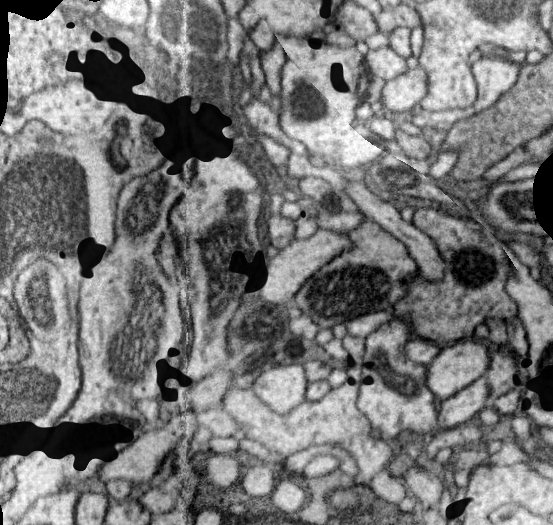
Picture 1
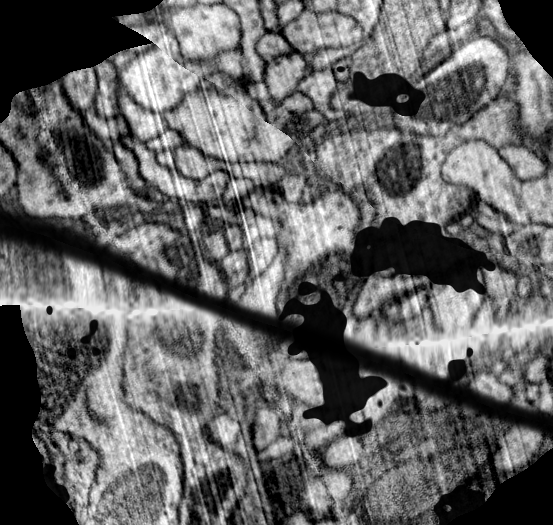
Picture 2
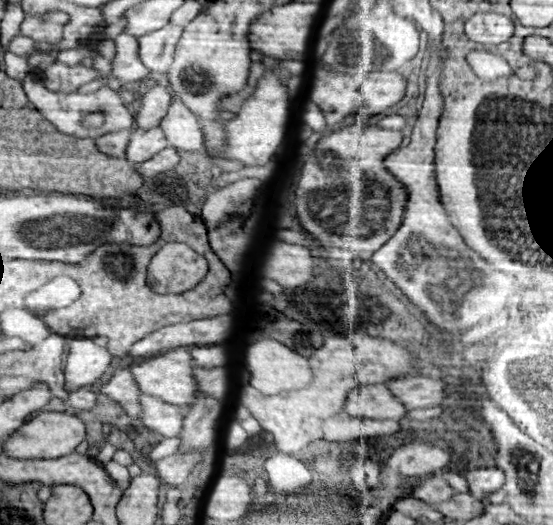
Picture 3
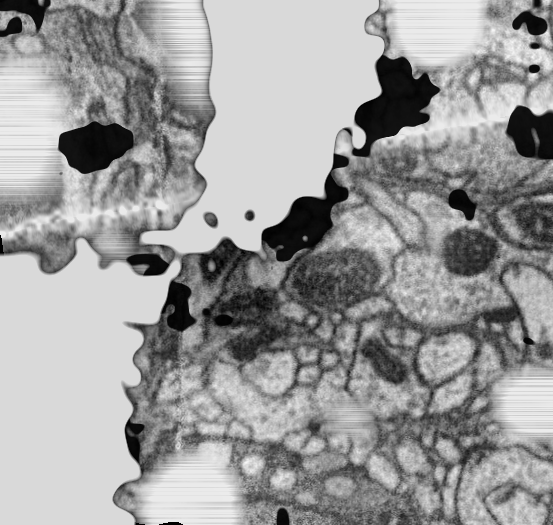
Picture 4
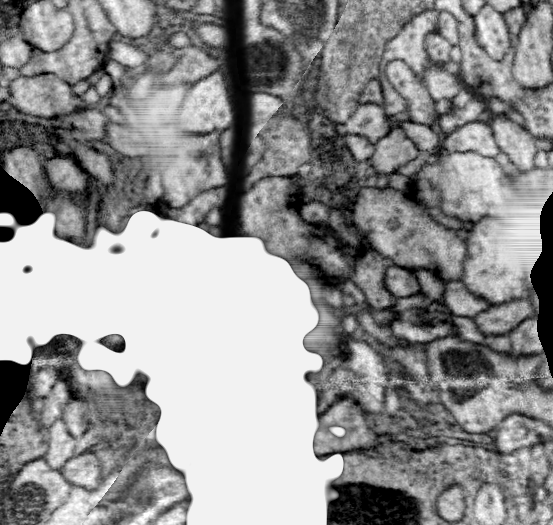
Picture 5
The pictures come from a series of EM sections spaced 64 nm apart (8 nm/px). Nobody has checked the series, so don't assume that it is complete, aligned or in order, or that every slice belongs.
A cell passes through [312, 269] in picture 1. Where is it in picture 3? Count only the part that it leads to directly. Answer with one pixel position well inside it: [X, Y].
[288, 265]

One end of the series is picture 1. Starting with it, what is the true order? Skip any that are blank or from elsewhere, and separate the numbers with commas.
1, 4, 2, 5, 3

